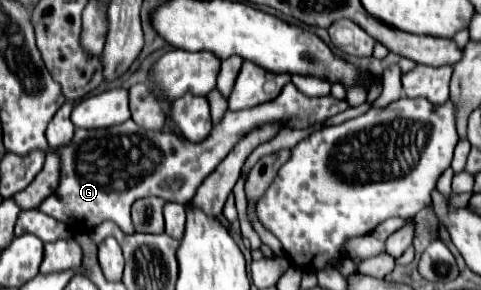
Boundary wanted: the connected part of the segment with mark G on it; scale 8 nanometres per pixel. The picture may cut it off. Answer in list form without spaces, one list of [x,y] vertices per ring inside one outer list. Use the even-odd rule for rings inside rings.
[[[293,83],[285,85],[277,99],[261,103],[251,109],[227,111],[211,135],[201,143],[189,143],[167,131],[147,131],[137,127],[133,119],[107,129],[75,129],[73,139],[55,153],[61,161],[61,177],[57,189],[43,199],[39,211],[71,227],[75,223],[81,231],[89,231],[103,221],[113,221],[123,233],[135,233],[129,209],[141,197],[161,197],[173,203],[189,203],[199,183],[227,157],[233,145],[251,129],[265,123],[279,123],[281,127],[305,129],[315,123],[349,109],[349,103],[325,97],[307,97]]]

